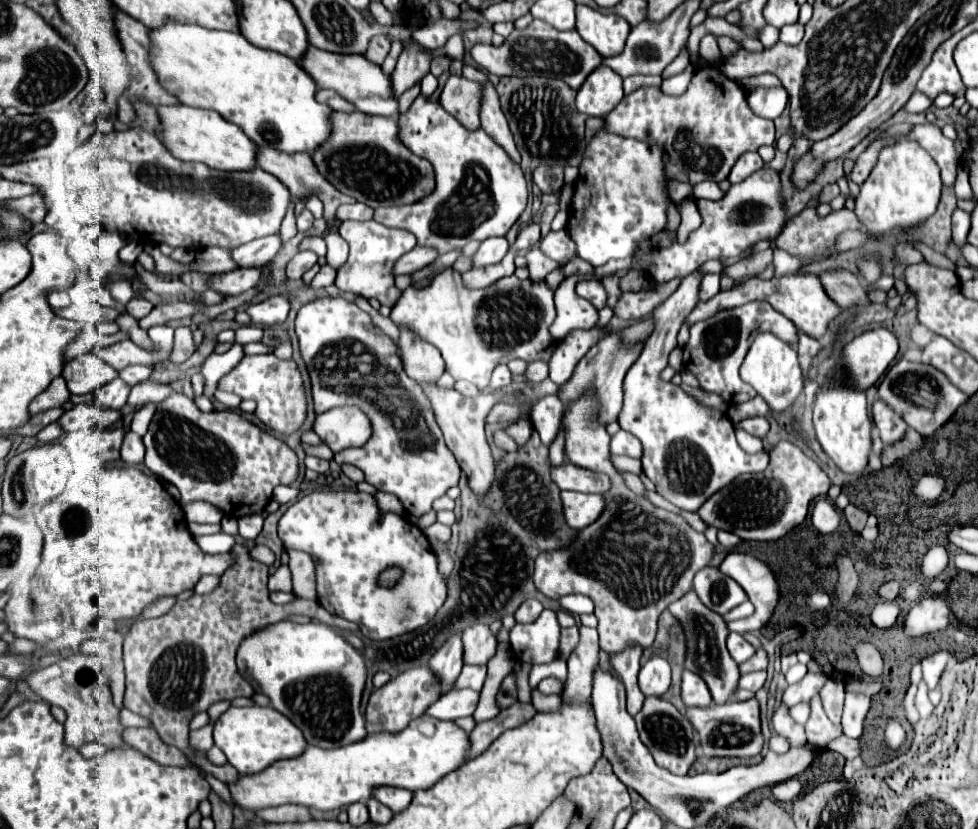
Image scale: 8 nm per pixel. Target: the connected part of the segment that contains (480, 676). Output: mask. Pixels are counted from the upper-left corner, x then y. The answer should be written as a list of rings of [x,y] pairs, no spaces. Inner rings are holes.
[[[464,665],[454,683],[454,689],[482,689],[486,675],[486,665]]]

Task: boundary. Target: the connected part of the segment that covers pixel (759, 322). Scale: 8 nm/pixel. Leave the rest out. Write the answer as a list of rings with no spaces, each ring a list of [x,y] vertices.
[[[752,301],[742,307],[718,311],[714,317],[708,317],[704,321],[696,321],[690,327],[688,343],[684,345],[684,369],[692,371],[698,377],[700,387],[704,391],[718,393],[730,405],[752,399],[756,395],[756,391],[746,381],[742,381],[740,365],[748,353],[750,337],[752,337],[752,333],[756,333],[756,329],[758,331],[766,329],[770,333],[776,333],[780,339],[784,339],[788,343],[796,343],[796,339],[798,339],[798,329],[794,327],[794,323],[790,319],[780,315],[770,303]]]

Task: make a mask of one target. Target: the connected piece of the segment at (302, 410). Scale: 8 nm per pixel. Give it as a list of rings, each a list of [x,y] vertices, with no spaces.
[[[274,353],[268,355],[246,355],[234,371],[218,383],[220,391],[236,393],[242,399],[256,401],[254,415],[274,433],[278,435],[292,435],[302,427],[306,421],[306,393],[302,385],[302,375],[294,359],[278,359]]]

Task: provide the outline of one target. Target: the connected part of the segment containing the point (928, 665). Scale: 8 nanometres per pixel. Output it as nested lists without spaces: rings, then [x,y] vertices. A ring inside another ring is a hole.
[[[944,651],[932,653],[926,659],[922,659],[922,677],[924,677],[928,689],[934,689],[938,685],[938,679],[944,671],[946,661],[948,661],[948,653],[944,653]]]

